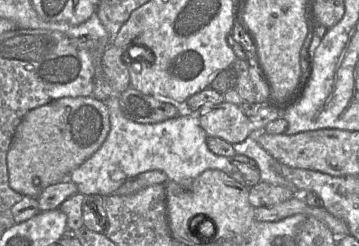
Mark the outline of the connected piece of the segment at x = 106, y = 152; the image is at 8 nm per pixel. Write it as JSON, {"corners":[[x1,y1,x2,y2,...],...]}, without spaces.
{"corners":[[111,95,105,101,108,109,110,129,108,135,100,148,92,154,80,166,69,174,69,180,77,185,78,193,85,196,113,194,128,178,149,170,159,170,166,174,168,180,174,182,192,181,202,172,208,169,223,171,238,183,244,183,243,176,239,170,230,162,230,159,213,153,207,145,207,134,200,126,198,118,194,113,181,111,171,119,153,123,139,123,128,119,120,107,119,95]]}

